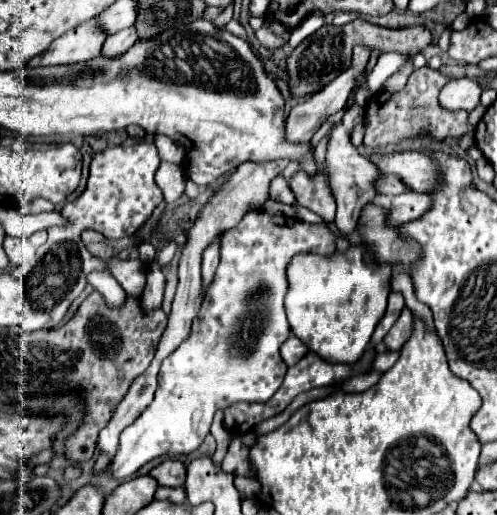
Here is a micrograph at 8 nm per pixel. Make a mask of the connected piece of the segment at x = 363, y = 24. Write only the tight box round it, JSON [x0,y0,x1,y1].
[286,19,430,95]

